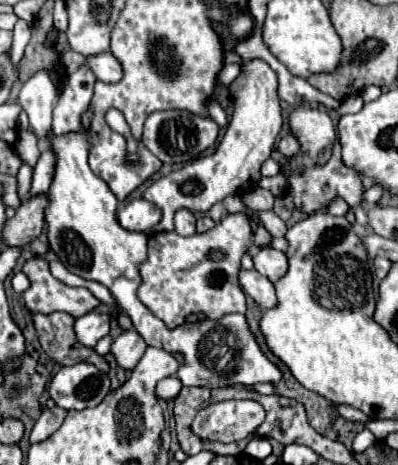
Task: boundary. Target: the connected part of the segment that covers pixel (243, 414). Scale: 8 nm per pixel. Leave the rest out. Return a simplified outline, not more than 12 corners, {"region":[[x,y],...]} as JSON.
{"region":[[223,401],[201,409],[197,437],[231,443],[263,423],[255,401]]}

